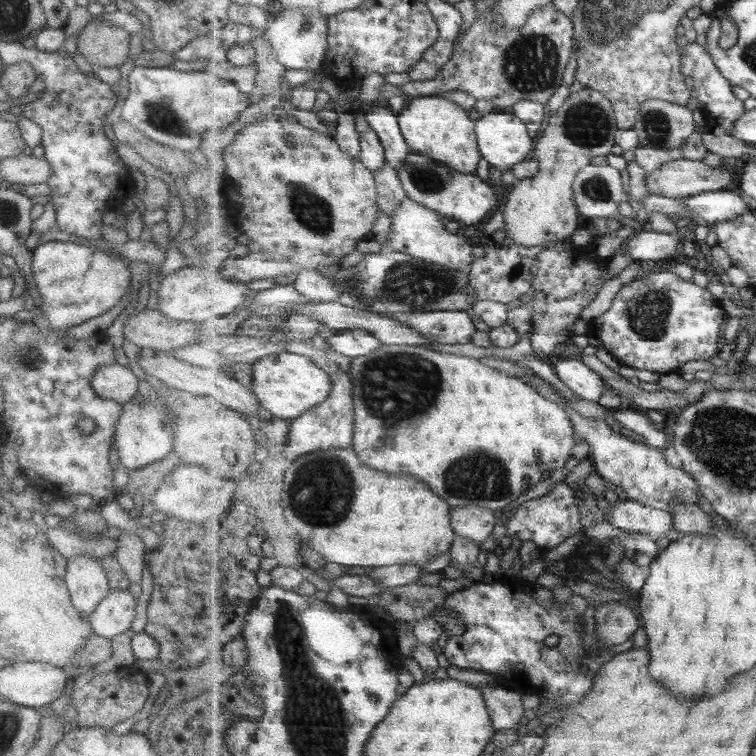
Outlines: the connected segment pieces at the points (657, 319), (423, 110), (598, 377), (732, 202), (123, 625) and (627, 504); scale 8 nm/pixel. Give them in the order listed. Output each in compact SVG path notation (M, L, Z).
M660 269L624 284L612 307L590 324L620 364L661 375L679 372L692 360L710 360L720 354L722 326L729 318L722 300L707 287Z
M443 96L414 98L404 113L400 114L404 136L414 151L465 173L478 174L478 164L484 158L477 135L477 122L470 118L470 112Z
M560 358L554 367L560 379L579 397L600 402L608 388L604 377L580 358Z
M733 191L702 192L684 198L690 210L698 216L704 216L710 224L718 224L734 220L750 211L748 198L745 194Z
M110 590L96 605L89 617L92 632L106 639L122 634L128 629L136 614L137 599L128 590Z
M630 499L616 502L606 514L606 520L623 533L647 534L657 541L664 536L672 542L684 537L684 533L676 528L674 516L669 510L652 508Z

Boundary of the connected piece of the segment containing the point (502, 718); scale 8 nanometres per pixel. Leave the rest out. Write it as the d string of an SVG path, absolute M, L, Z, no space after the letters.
M502 686L482 687L482 691L496 730L512 730L522 724L526 714L523 692Z

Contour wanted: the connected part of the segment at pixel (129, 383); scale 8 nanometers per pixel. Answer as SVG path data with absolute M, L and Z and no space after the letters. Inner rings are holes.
M106 363L94 372L91 384L98 396L122 404L139 398L138 381L130 367Z

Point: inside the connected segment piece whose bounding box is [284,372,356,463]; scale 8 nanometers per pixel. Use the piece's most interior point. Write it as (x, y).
(331, 425)

